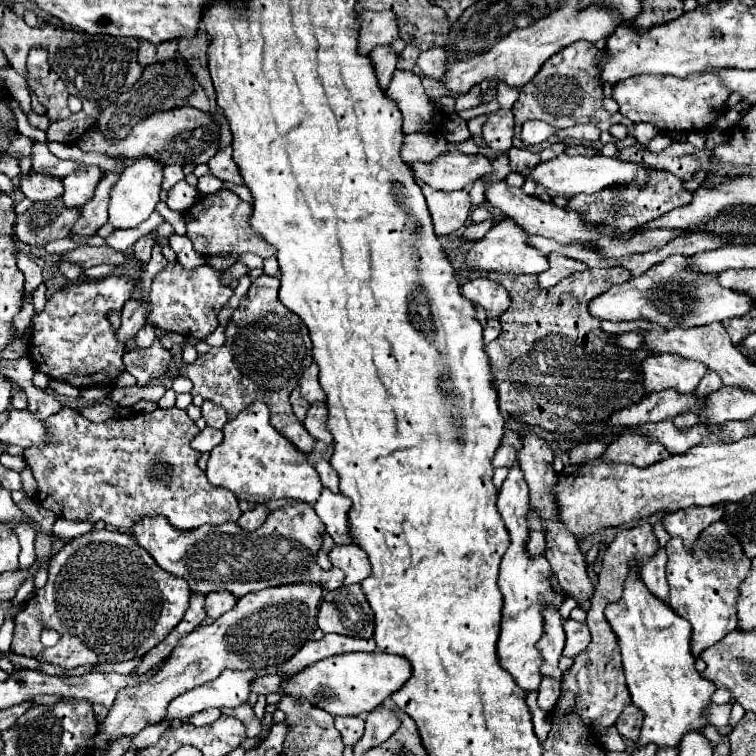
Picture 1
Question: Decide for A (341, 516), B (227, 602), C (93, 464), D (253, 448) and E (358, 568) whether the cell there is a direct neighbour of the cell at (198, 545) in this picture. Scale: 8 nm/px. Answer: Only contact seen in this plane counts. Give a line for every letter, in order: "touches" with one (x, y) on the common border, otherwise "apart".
A: touches (319, 517)
B: touches (224, 590)
C: touches (179, 529)
D: touches (304, 502)
E: touches (342, 571)

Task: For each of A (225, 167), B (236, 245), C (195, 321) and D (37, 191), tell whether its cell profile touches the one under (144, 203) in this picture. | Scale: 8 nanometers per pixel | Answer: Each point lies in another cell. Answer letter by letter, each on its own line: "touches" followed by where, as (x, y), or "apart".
A: apart
B: apart
C: apart
D: apart

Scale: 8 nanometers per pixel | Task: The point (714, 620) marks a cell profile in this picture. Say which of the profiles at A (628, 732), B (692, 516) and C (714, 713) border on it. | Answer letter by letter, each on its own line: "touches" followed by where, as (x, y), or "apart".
A: apart
B: touches (696, 538)
C: apart

